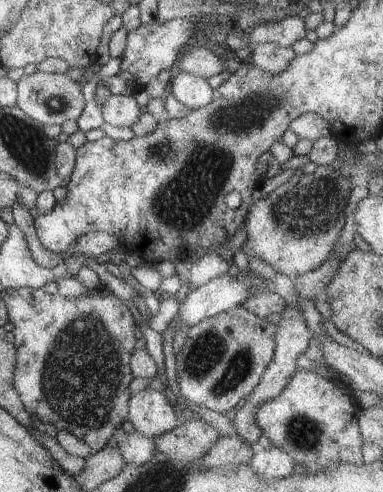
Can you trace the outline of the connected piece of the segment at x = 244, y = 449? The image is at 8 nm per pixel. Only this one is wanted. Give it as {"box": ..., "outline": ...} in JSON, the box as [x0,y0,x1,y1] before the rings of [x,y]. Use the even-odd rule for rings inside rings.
{"box":[201,434,257,470],"outline":[[[218,434],[215,446],[201,459],[205,470],[219,466],[232,466],[233,464],[246,464],[254,456],[257,447],[251,446],[247,440],[243,440],[239,434],[223,436]]]}

